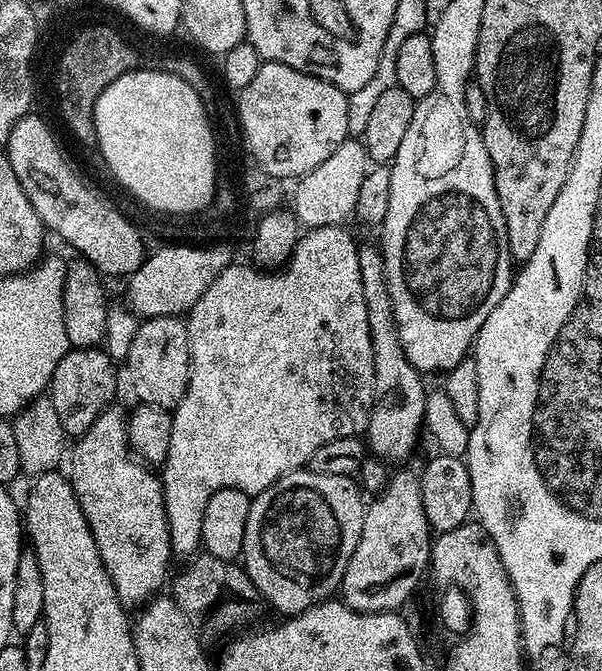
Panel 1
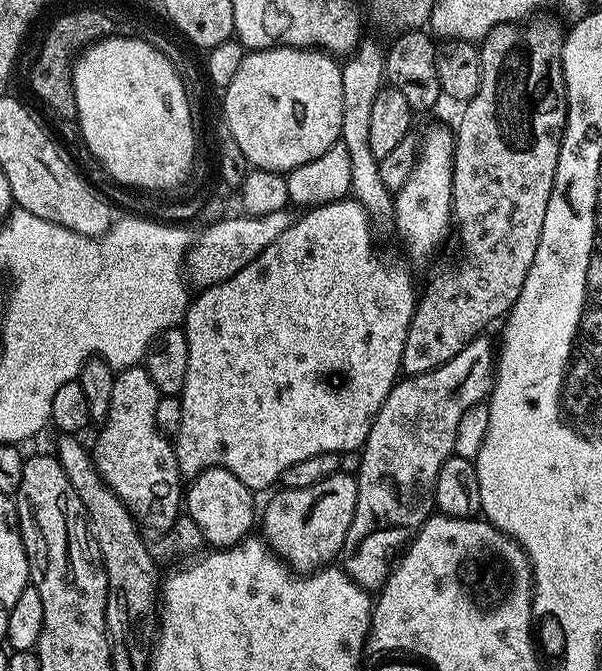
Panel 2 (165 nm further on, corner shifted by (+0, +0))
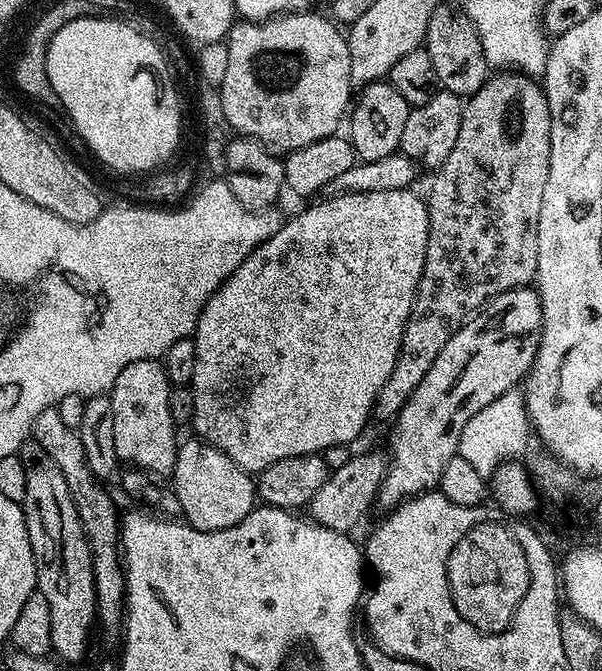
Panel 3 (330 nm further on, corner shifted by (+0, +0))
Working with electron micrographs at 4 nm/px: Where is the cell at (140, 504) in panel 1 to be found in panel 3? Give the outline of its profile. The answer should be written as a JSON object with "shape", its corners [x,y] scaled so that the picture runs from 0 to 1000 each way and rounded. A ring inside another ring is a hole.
{"shape":[[[231,537],[203,557],[183,586],[188,675],[214,693],[239,697],[266,712],[284,711],[292,697],[292,642],[296,633],[282,614],[282,587],[289,574],[266,537]]]}

